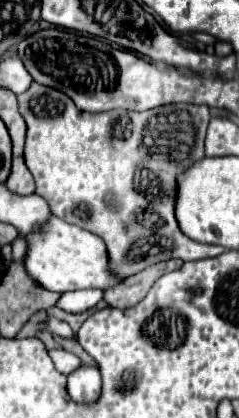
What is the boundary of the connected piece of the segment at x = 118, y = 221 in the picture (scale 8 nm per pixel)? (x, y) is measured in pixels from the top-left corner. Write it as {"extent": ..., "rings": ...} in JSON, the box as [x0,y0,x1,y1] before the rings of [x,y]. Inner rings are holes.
{"extent":[19,84,223,278],"rings":[[[37,84],[19,94],[19,110],[27,122],[25,162],[35,178],[35,192],[47,200],[51,212],[61,220],[85,228],[101,236],[111,256],[111,268],[119,276],[127,278],[143,268],[169,260],[203,260],[219,256],[223,246],[207,246],[193,242],[185,236],[175,218],[177,202],[177,176],[189,170],[195,162],[205,158],[203,140],[209,126],[209,108],[193,104],[169,104],[147,112],[109,110],[99,114],[79,112],[69,96],[63,92]],[[127,124],[131,124],[131,136],[127,138]]]}

